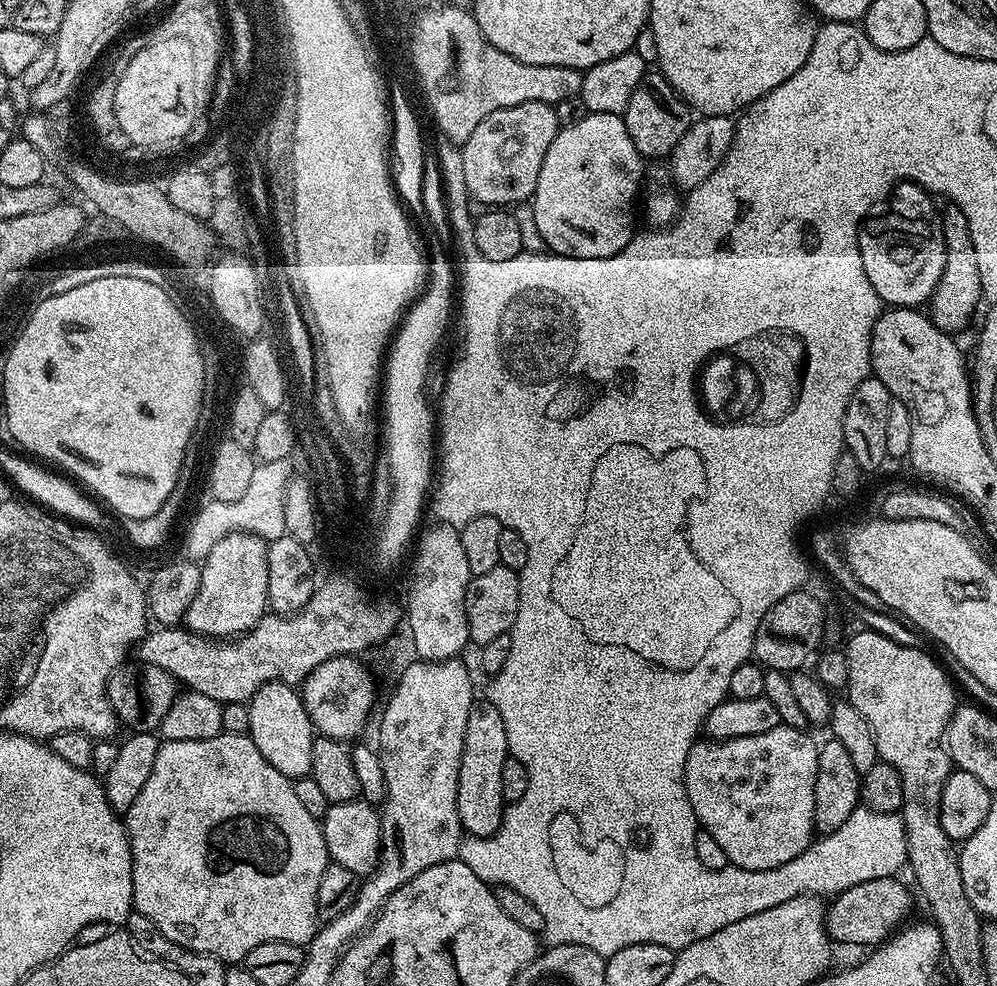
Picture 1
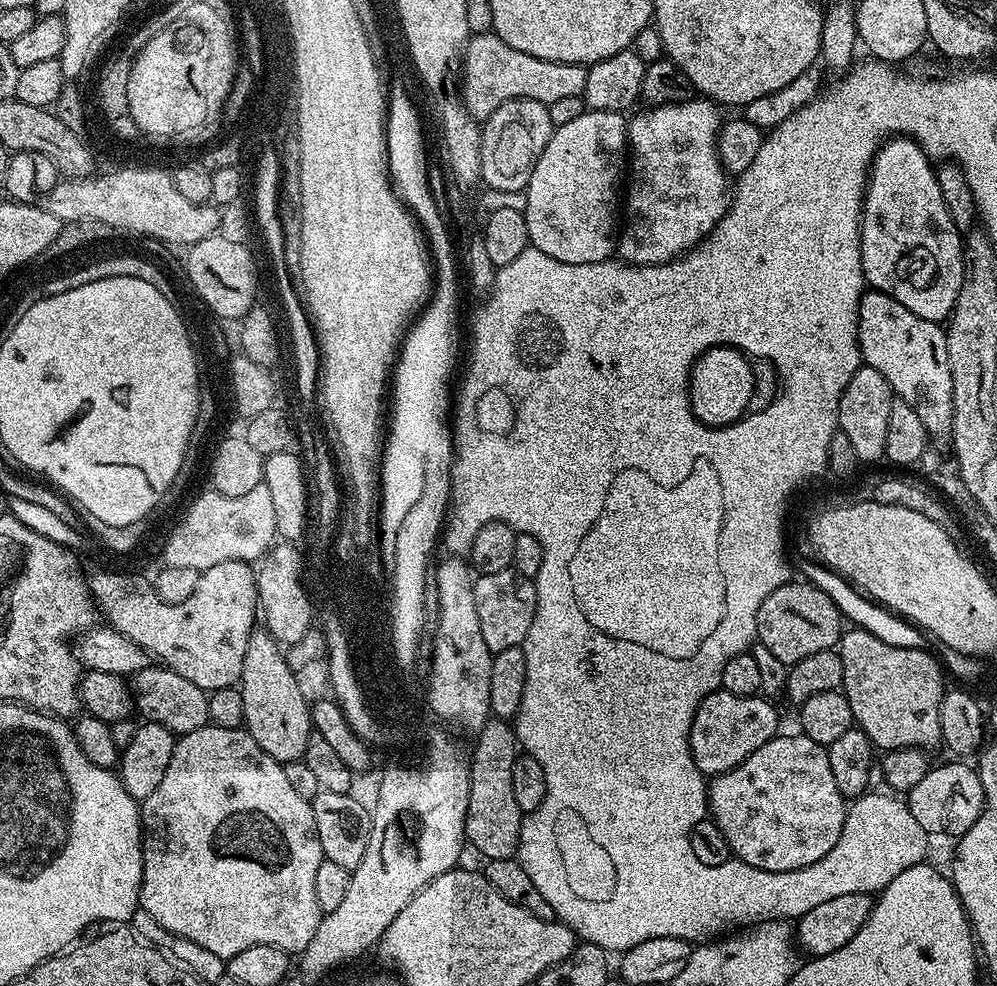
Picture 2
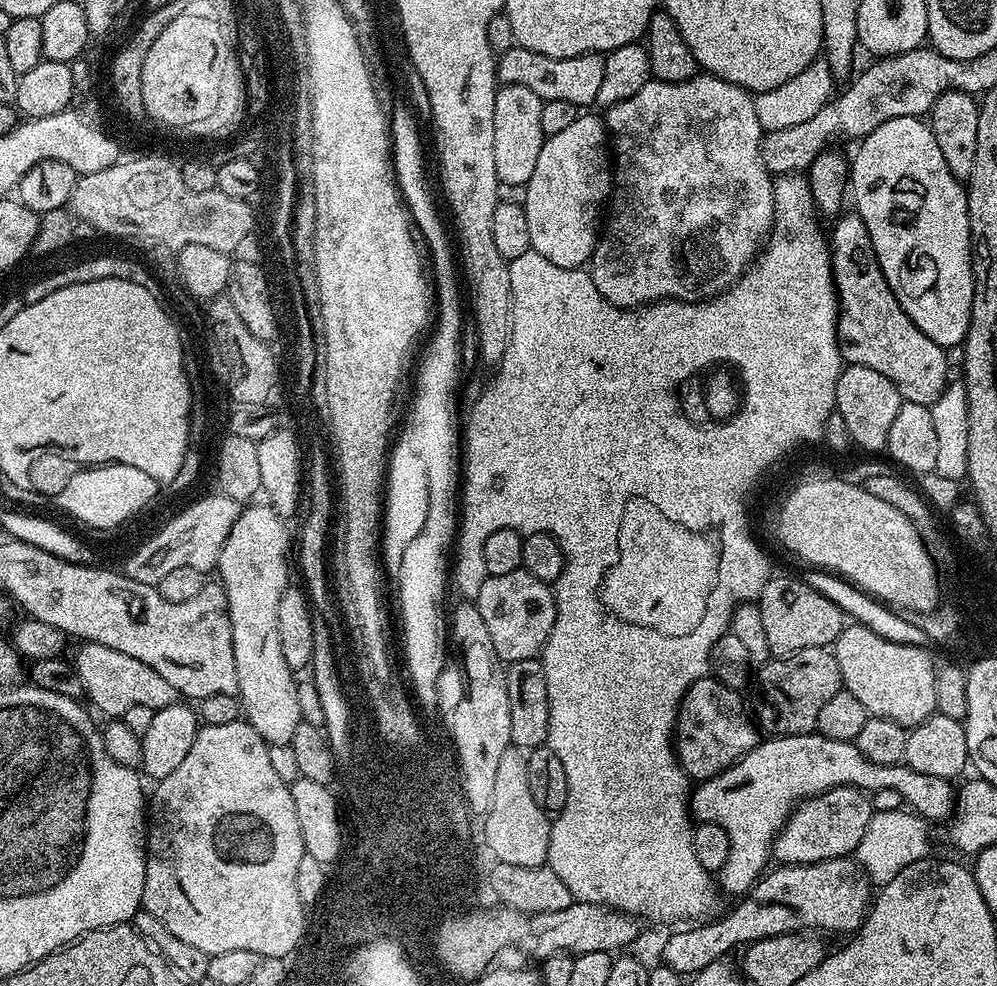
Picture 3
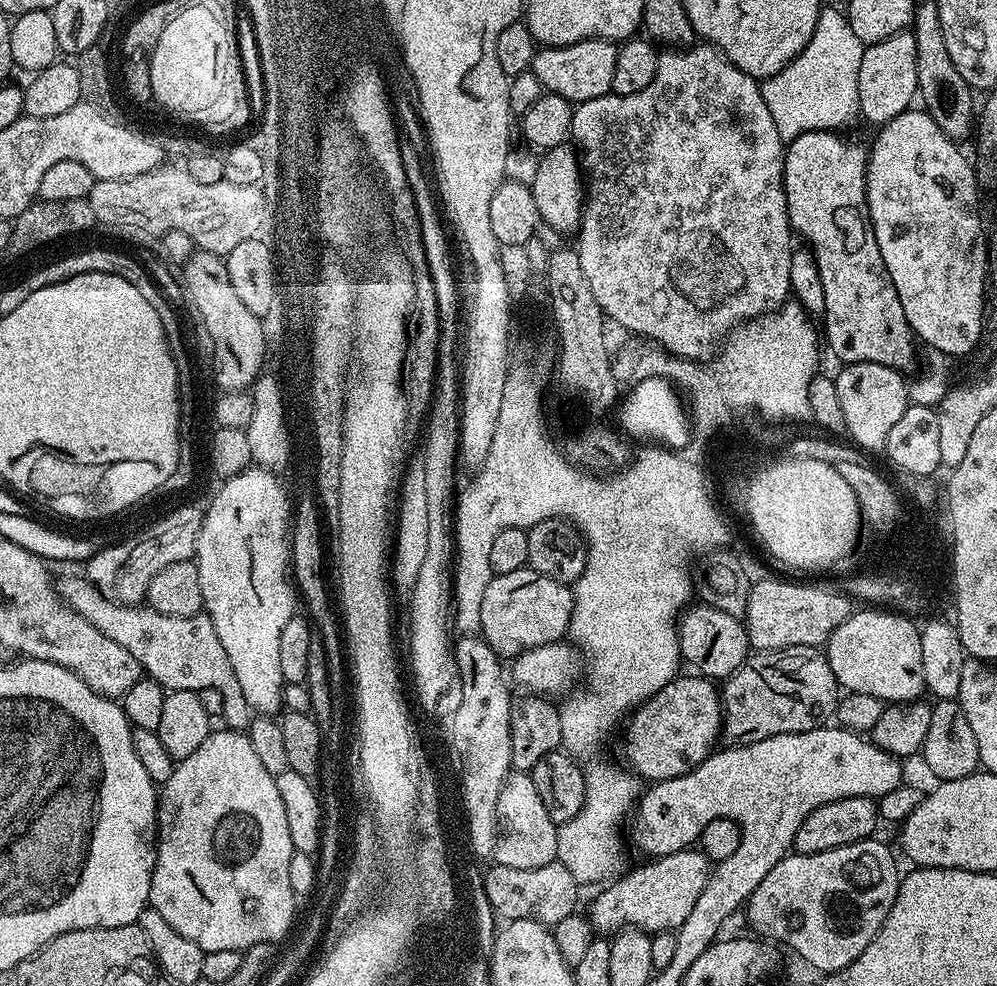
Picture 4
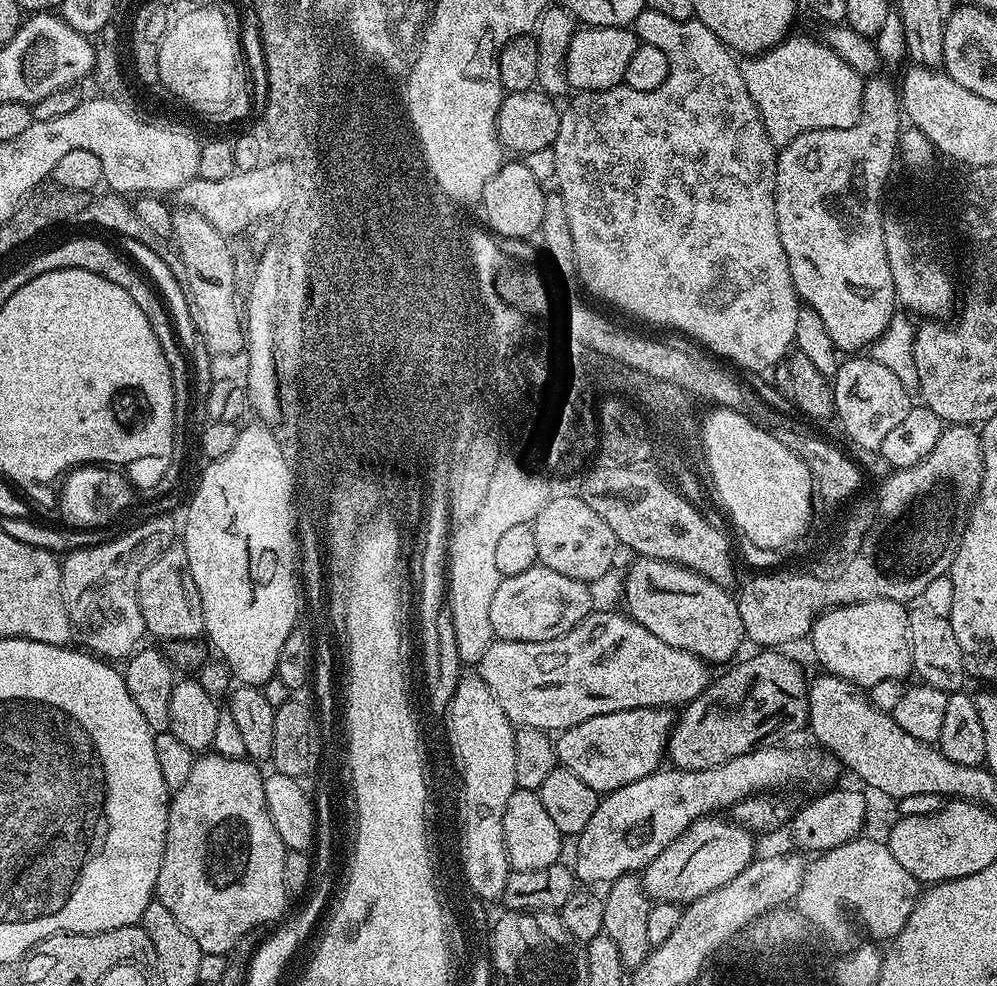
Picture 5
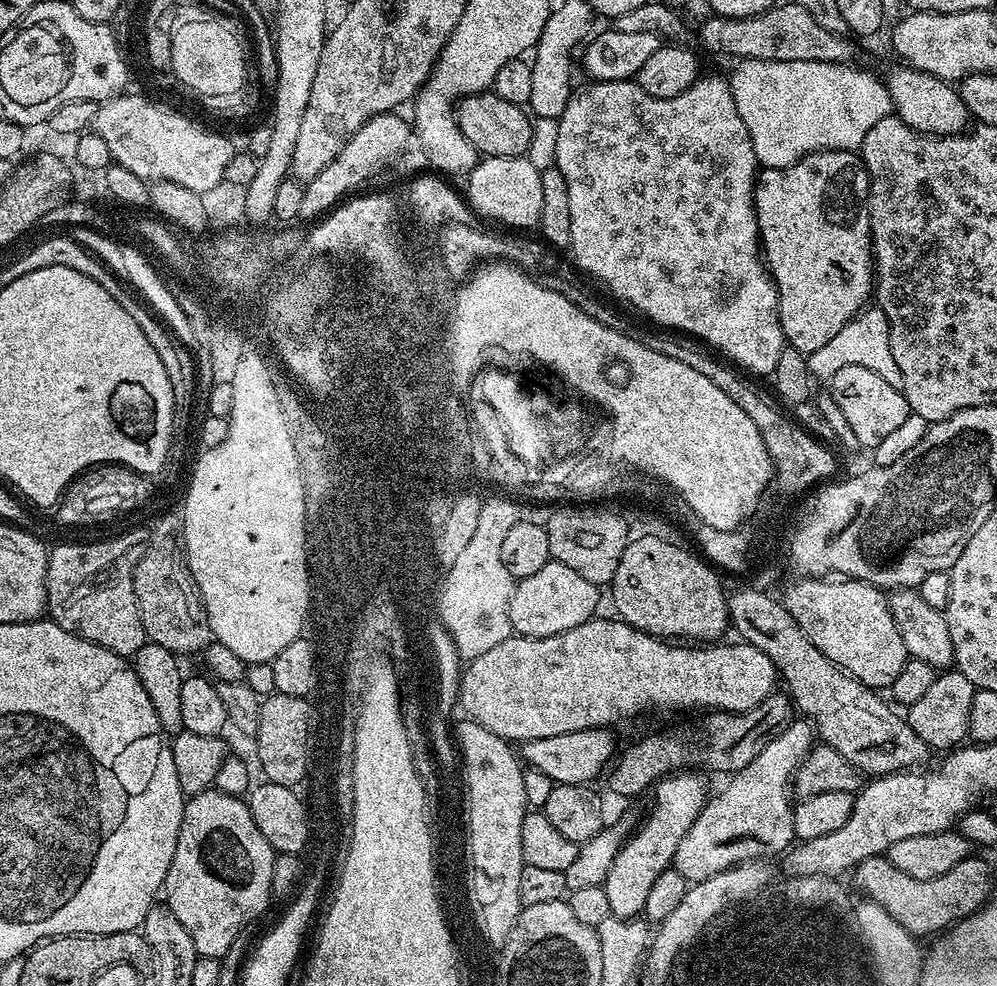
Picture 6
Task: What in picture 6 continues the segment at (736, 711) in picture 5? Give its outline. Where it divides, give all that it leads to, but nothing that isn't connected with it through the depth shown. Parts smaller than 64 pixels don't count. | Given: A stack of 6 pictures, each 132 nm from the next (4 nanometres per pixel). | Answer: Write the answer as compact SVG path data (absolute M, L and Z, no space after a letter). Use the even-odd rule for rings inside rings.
M773 694L748 712L733 714L709 711L708 717L701 724L690 725L684 736L680 732L658 732L654 736L644 736L633 748L628 748L621 756L619 753L615 757L614 763L606 772L608 788L616 796L636 796L639 792L647 793L654 782L673 775L674 770L709 768L712 772L724 772L723 774L742 770L742 766L754 762L754 758L762 754L769 738L789 723L793 712L793 705L787 695Z

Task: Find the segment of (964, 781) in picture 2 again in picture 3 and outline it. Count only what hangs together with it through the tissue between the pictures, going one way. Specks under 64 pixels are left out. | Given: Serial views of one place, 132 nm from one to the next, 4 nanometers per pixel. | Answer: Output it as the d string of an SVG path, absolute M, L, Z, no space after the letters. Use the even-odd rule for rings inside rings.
M819 734L761 739L738 762L714 778L699 781L690 792L691 815L699 823L722 826L722 830L730 834L730 858L719 870L719 887L735 898L747 894L769 867L772 842L792 809L807 797L820 796L832 788L847 787L859 788L868 794L897 792L911 811L928 822L947 821L956 806L957 789L952 780L934 778L934 774L918 774L918 770L903 762L870 762L853 741L835 740Z

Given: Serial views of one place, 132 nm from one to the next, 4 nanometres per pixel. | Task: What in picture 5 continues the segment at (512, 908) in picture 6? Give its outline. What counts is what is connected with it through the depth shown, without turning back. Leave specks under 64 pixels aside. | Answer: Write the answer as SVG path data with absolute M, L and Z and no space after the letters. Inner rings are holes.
M476 670L465 671L460 676L448 704L446 727L451 755L463 765L458 775L467 781L468 787L466 838L461 846L464 876L470 890L482 902L499 901L510 871L506 838L502 834L502 814L506 814L510 794L517 790L514 778L516 728Z

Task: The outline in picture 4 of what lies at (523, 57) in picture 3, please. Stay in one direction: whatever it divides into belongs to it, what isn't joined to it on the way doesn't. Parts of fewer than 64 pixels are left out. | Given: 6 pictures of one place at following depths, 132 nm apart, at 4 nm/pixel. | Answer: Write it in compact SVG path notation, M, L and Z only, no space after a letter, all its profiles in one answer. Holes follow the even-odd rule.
M583 40L566 46L541 47L532 59L530 71L542 82L545 93L566 98L572 105L590 98L602 98L612 92L618 47L611 40Z

